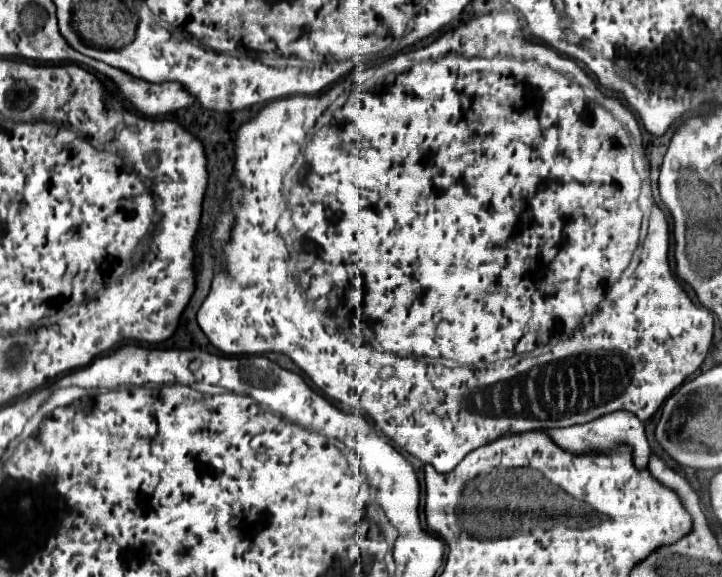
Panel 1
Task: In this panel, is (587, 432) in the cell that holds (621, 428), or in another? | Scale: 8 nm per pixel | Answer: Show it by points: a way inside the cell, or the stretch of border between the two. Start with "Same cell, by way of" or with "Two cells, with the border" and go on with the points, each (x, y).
Same cell, by way of (606, 441)

